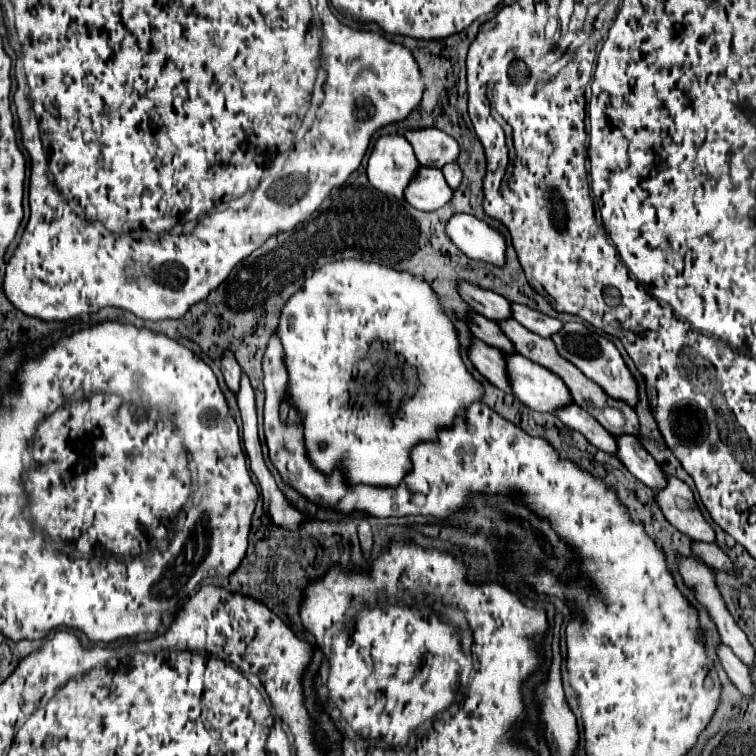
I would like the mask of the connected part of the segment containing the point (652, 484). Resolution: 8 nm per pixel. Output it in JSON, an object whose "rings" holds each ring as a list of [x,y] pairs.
{"rings":[[[616,436],[620,440],[618,460],[648,488],[662,490],[668,484],[666,472],[656,464],[656,460],[646,452],[636,436]]]}

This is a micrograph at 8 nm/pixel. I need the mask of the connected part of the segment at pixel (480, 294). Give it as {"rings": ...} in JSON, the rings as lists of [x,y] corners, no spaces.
{"rings":[[[460,284],[460,294],[462,298],[482,316],[486,316],[488,320],[494,320],[494,322],[502,322],[502,320],[508,320],[512,318],[512,310],[510,310],[510,302],[496,294],[496,292],[490,292],[490,290],[482,290],[478,286],[472,286],[472,284]]]}

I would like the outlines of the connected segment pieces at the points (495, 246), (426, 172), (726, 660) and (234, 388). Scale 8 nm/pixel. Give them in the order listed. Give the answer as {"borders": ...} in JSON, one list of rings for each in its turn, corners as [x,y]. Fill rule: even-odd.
{"borders":[[[[470,214],[452,216],[448,222],[448,236],[466,252],[468,258],[482,260],[502,268],[506,264],[506,238],[488,222]]],[[[420,168],[412,186],[406,188],[406,200],[416,210],[438,210],[452,198],[452,188],[446,184],[440,168]]],[[[720,644],[718,646],[718,658],[728,674],[728,678],[734,682],[734,686],[740,690],[742,696],[752,696],[754,694],[754,688],[752,688],[752,680],[750,680],[750,670],[746,664],[740,662],[740,658],[734,656],[734,652]]],[[[224,352],[222,360],[220,360],[220,368],[222,368],[222,374],[224,374],[224,382],[228,386],[230,392],[238,394],[238,388],[240,388],[240,376],[242,376],[242,370],[236,362],[236,358],[232,356],[232,352]]]]}

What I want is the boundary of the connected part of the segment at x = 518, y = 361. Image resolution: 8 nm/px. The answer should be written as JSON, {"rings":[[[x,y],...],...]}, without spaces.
{"rings":[[[520,354],[506,356],[506,362],[512,390],[528,408],[544,414],[556,414],[558,410],[574,404],[564,380],[560,380],[560,376],[548,368]]]}

